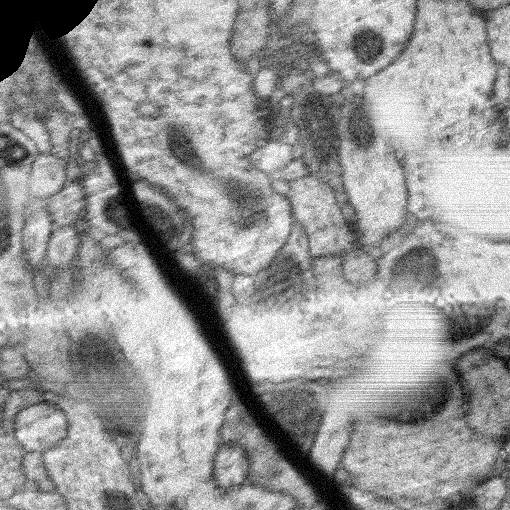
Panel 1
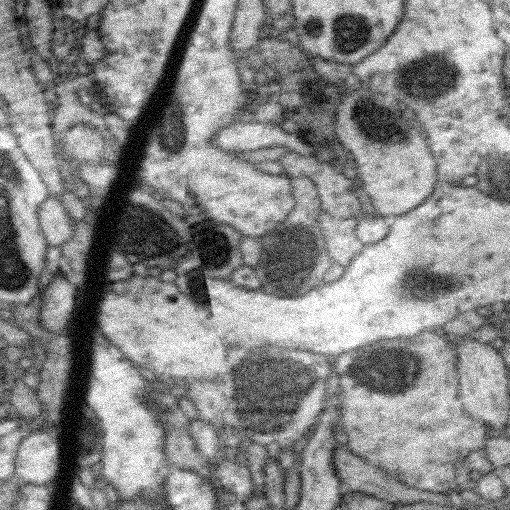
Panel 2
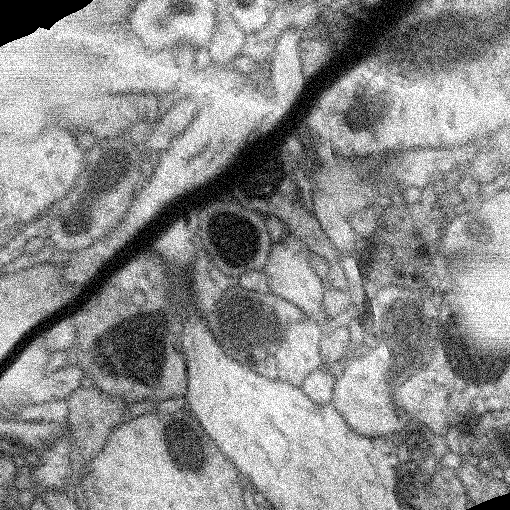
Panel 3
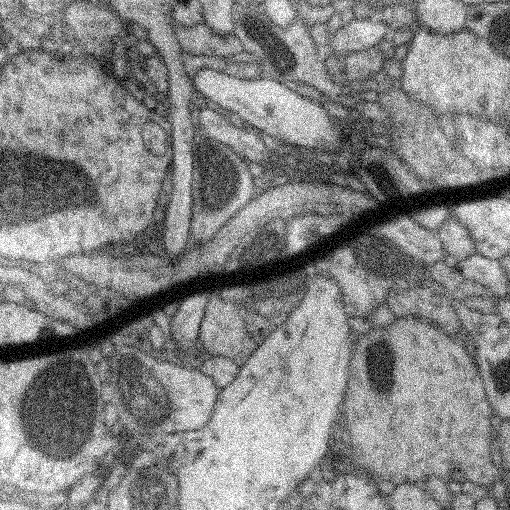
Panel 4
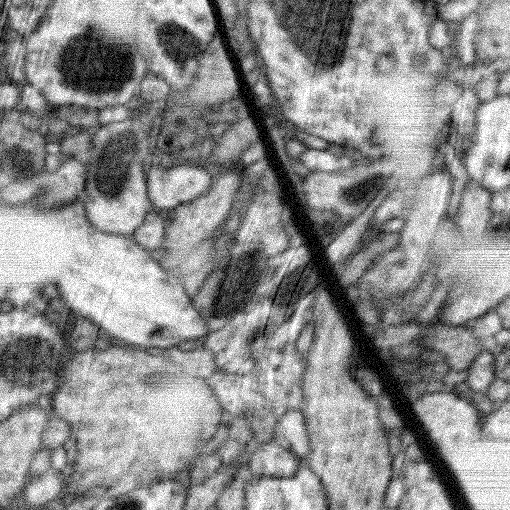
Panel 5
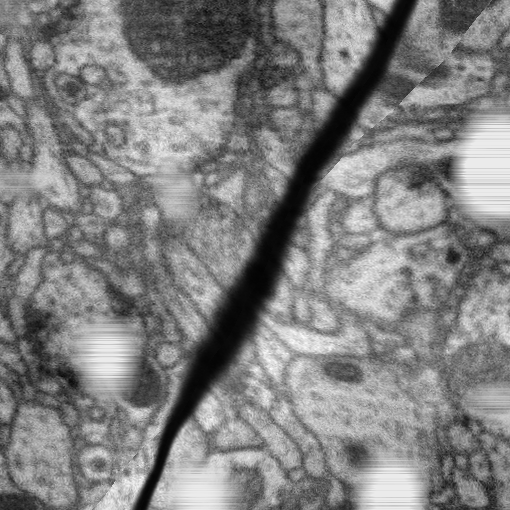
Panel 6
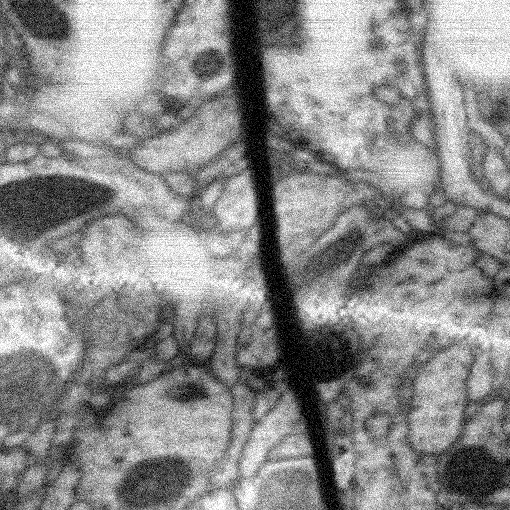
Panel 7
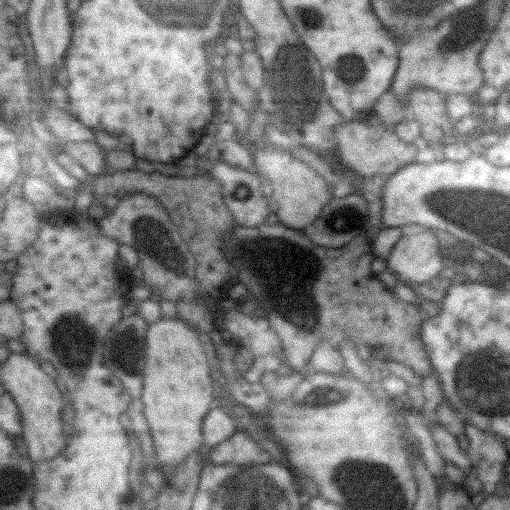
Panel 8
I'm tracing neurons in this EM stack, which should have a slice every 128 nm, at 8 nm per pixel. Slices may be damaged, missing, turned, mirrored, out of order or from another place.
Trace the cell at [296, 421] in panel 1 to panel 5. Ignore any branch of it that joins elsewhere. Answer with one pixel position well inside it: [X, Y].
[252, 367]

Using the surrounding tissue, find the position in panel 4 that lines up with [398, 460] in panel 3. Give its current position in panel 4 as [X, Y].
[164, 459]

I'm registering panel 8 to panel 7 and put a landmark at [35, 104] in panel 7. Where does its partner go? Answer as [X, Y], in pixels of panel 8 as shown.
[485, 103]

